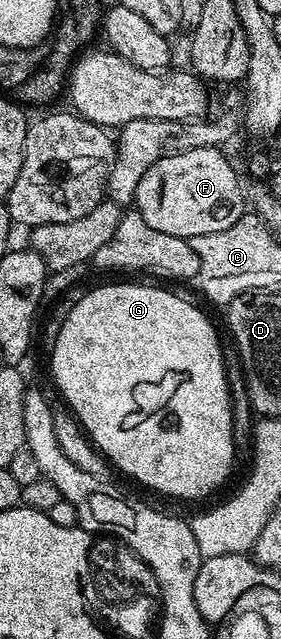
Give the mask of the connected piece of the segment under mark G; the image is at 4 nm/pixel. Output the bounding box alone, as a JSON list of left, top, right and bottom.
[50,282,234,498]

